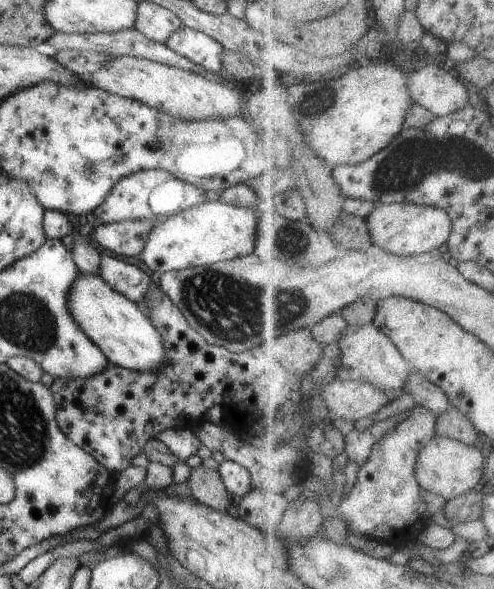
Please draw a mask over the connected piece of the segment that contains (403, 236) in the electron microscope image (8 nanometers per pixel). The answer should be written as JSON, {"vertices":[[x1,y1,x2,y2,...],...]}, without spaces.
{"vertices":[[410,202,381,204,367,220,375,248,400,256,436,253,442,245,449,244,454,232,453,218,446,209]]}

